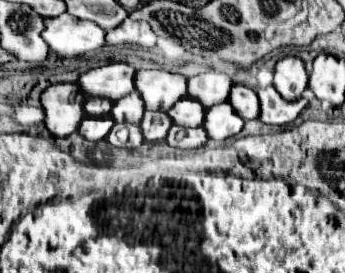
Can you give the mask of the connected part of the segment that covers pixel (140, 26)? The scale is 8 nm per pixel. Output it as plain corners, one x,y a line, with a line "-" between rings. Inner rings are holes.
127,18
115,30
109,30
105,40
109,46
117,44
137,44
143,48
157,46
157,36
155,32
151,32
151,26
145,20
131,20
131,18

